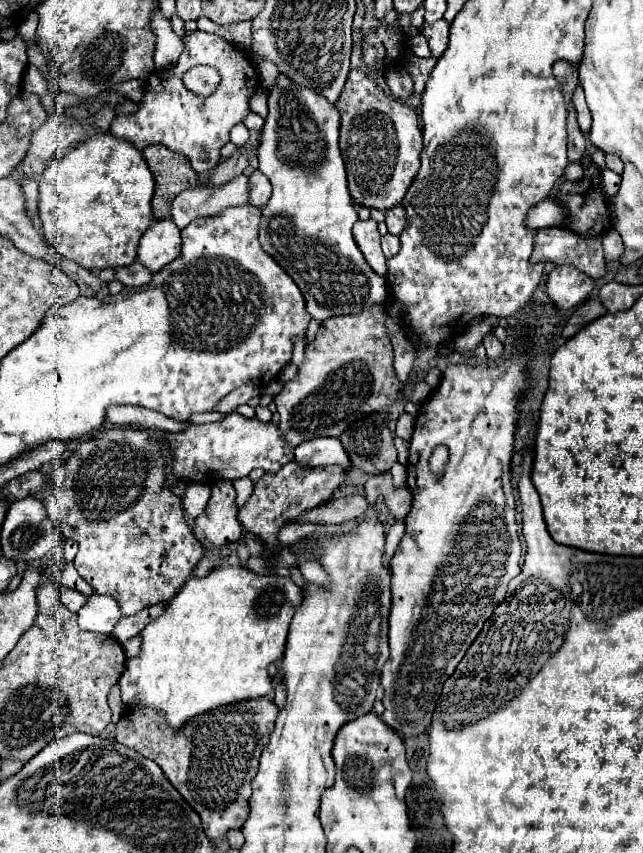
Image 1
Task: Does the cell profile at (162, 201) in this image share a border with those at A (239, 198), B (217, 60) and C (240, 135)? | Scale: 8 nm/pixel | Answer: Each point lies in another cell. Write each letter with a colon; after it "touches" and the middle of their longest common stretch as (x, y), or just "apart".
A: touches (179, 194)
B: touches (176, 152)
C: apart

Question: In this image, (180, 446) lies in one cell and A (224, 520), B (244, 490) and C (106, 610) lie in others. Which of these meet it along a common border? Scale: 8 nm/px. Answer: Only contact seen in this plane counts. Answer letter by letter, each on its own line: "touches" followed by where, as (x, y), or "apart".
A: touches (222, 478)
B: touches (240, 477)
C: apart

